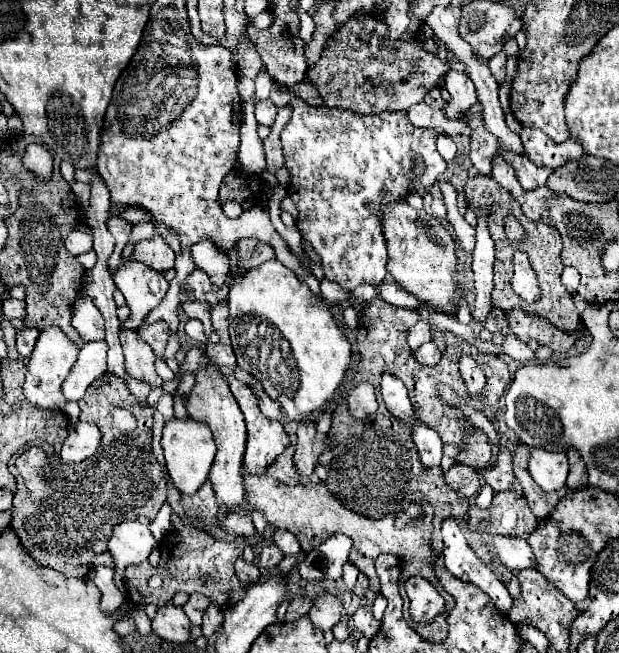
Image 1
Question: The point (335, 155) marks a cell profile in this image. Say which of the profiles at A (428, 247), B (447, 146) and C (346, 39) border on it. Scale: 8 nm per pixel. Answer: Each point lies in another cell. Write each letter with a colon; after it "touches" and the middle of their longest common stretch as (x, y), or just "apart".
A: touches (384, 235)
B: touches (438, 150)
C: touches (347, 109)

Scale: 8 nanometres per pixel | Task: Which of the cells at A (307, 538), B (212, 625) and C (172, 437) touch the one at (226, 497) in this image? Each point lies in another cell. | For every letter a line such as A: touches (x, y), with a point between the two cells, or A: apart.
A: touches (244, 484)
B: apart
C: touches (213, 439)

